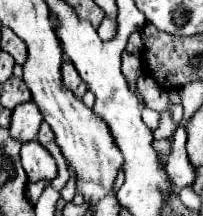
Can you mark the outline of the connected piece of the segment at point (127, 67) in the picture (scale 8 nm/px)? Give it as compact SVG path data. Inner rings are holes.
M126 50L122 53L122 65L121 70L127 79L129 87L134 93L138 93L136 90L136 81L141 75L140 72L142 62L140 57L128 53Z

